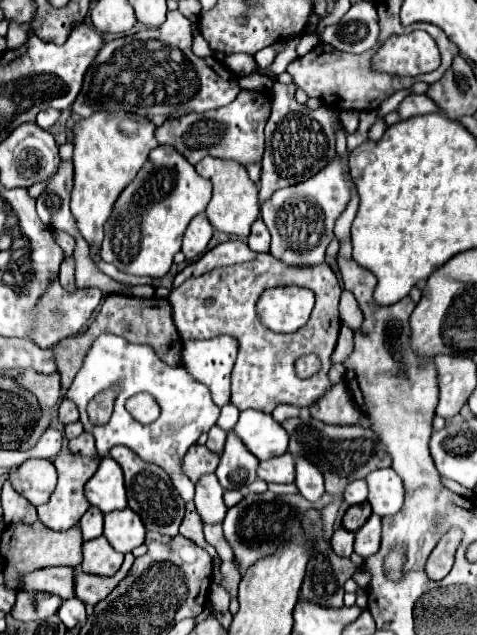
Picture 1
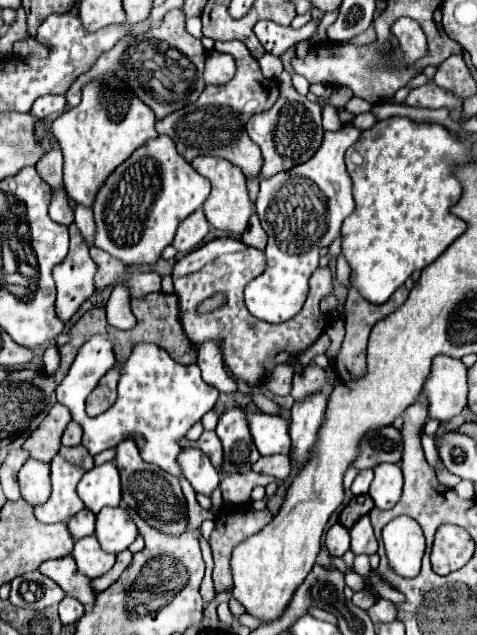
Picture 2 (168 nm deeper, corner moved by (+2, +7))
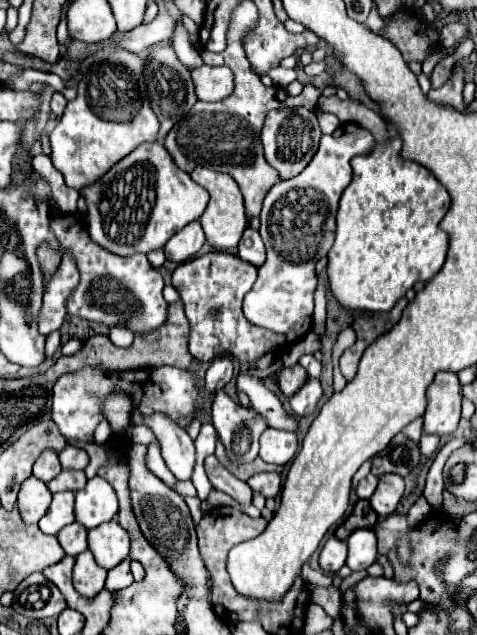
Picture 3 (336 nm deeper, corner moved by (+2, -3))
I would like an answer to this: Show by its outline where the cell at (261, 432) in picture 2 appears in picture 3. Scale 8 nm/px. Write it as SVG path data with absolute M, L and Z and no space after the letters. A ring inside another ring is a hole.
M267 427L261 435L261 451L259 457L265 463L273 463L273 465L285 465L293 459L295 451L297 451L297 435L291 431L283 431L283 429L273 429Z

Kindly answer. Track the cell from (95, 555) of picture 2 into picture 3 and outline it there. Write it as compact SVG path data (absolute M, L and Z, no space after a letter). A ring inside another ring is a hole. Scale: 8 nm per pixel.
M83 551L75 557L75 569L73 569L73 585L83 597L95 597L105 587L107 571L101 569L91 551Z

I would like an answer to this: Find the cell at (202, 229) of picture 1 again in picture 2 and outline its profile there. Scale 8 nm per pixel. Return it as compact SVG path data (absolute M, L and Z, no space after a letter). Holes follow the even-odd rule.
M197 209L187 219L181 221L181 225L177 229L177 235L173 239L173 247L181 253L189 253L189 251L199 247L199 243L207 235L207 231L209 231L209 223L203 215L203 209Z

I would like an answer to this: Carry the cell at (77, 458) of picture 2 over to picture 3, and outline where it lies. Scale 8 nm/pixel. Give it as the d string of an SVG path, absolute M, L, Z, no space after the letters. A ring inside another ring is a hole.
M63 469L53 481L47 483L51 493L57 491L79 491L81 487L85 487L87 477L83 471L73 471L73 469Z

